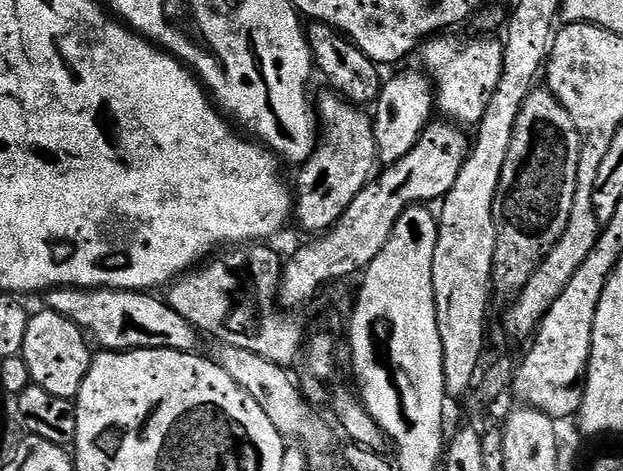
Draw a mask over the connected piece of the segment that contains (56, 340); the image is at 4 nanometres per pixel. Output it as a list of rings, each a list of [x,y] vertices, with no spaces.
[[[41,309],[41,313],[33,312],[28,318],[22,356],[26,367],[30,367],[33,385],[42,387],[42,391],[50,391],[50,395],[71,401],[78,395],[82,379],[86,379],[94,353],[93,350],[88,350],[90,341],[83,329],[70,319],[58,315],[53,309]]]

